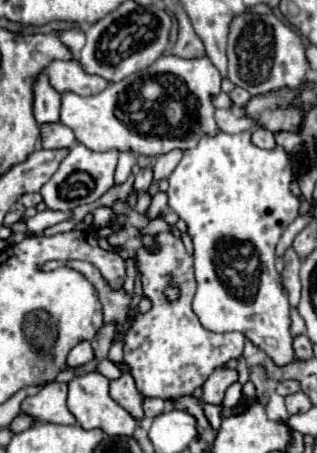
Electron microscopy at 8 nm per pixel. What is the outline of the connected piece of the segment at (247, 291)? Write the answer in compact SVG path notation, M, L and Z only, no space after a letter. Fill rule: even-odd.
M219 133L217 137L203 137L195 149L183 153L183 159L169 177L169 209L187 223L187 233L195 247L195 279L197 293L193 299L193 313L201 325L215 333L239 331L263 349L267 357L285 367L293 363L293 339L289 335L289 301L281 283L281 275L275 269L275 245L283 229L299 215L299 199L291 193L291 183L297 179L297 167L301 161L289 155L281 145L275 149L259 149L251 145L249 133ZM245 243L251 243L257 253L245 253Z

